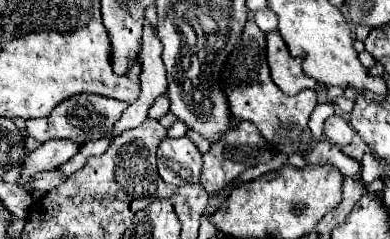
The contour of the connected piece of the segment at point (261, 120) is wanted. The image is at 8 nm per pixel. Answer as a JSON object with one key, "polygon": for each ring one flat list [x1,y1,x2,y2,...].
{"polygon":[[253,19,247,21,247,27,239,39,239,43,235,45,235,51,229,57,229,69,237,73,237,81,227,81,223,83,223,91,229,99,229,107,231,107,231,117,233,123,237,121,251,121,255,123,255,127,259,127,259,133,273,145,281,143,281,151,275,147,275,153,301,153,309,165,335,165,345,177,347,175,355,175,355,179,359,181,361,177,361,165,347,157,345,153,341,153,335,145,331,145,329,141,319,141,315,143,311,139,311,131,307,127,309,123,309,115,317,105,317,95,311,89,305,89,301,93,297,93,295,97,283,95,279,91,279,87,273,83,273,79,269,77,269,67,265,61,265,33,253,23]]}

